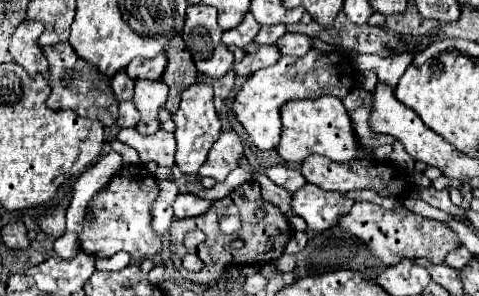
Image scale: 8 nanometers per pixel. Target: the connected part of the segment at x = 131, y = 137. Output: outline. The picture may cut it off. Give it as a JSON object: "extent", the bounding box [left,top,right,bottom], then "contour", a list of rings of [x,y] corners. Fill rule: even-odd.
{"extent":[117,130,175,166],"contour":[[[121,130],[117,136],[123,144],[137,150],[141,164],[155,162],[157,166],[175,166],[175,136],[165,130],[157,130],[151,136],[141,136],[135,130]]]}

